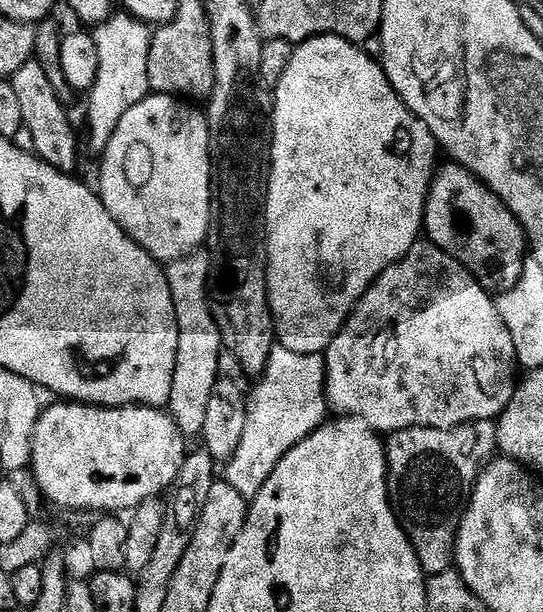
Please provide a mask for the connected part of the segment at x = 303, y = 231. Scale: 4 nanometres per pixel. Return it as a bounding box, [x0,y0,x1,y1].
[264,34,438,354]

